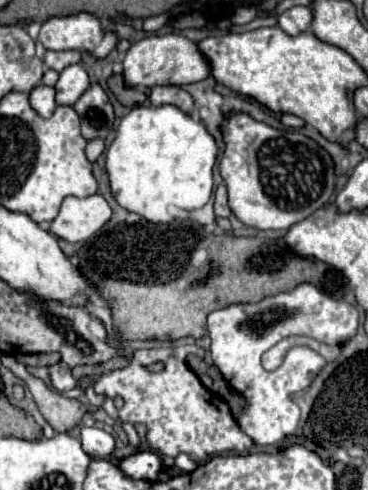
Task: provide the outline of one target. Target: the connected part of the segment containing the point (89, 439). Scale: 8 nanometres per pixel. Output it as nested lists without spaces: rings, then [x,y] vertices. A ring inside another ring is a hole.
[[[81,427],[81,447],[87,455],[107,459],[115,449],[115,439],[97,427]]]

